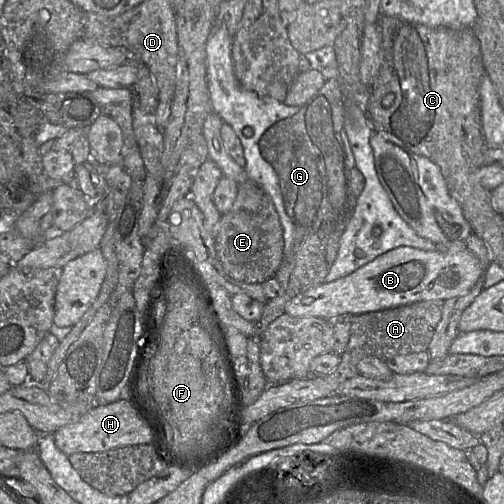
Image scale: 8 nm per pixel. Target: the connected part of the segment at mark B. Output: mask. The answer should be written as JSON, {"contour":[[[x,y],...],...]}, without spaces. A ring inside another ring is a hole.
{"contour":[[[401,246],[385,252],[351,274],[333,282],[323,282],[296,295],[284,309],[284,313],[294,317],[317,317],[332,320],[340,314],[360,315],[419,301],[451,299],[468,293],[479,280],[483,280],[484,268],[467,248],[458,251],[425,251],[409,246]]]}

